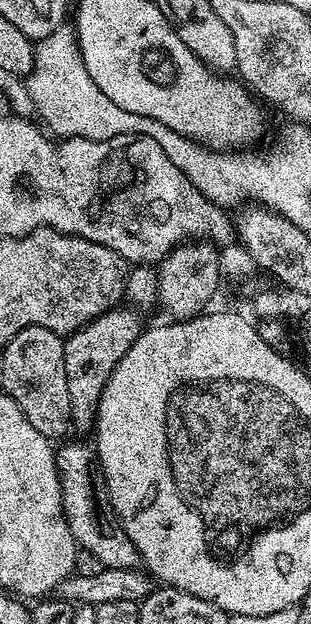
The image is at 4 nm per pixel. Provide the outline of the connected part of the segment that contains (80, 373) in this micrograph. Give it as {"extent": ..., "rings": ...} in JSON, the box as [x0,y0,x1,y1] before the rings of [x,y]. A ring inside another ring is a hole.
{"extent":[65,308,145,431],"rings":[[[116,308],[97,316],[89,324],[66,335],[65,380],[69,380],[69,404],[71,405],[71,424],[76,431],[90,431],[99,411],[99,401],[105,384],[115,366],[145,329],[140,311],[134,308]]]}

